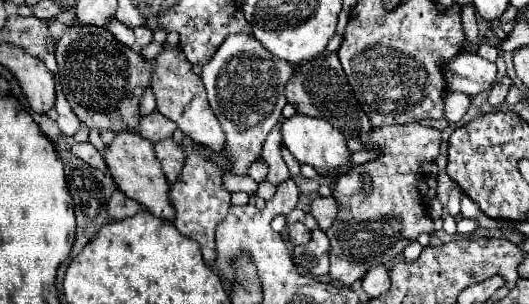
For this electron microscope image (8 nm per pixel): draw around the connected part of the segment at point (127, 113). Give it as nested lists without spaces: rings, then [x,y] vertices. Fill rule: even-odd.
[[[73,24],[55,42],[55,58],[63,94],[75,116],[95,130],[133,130],[139,122],[139,98],[151,84],[153,60],[143,60],[137,52],[121,44],[107,28]]]

